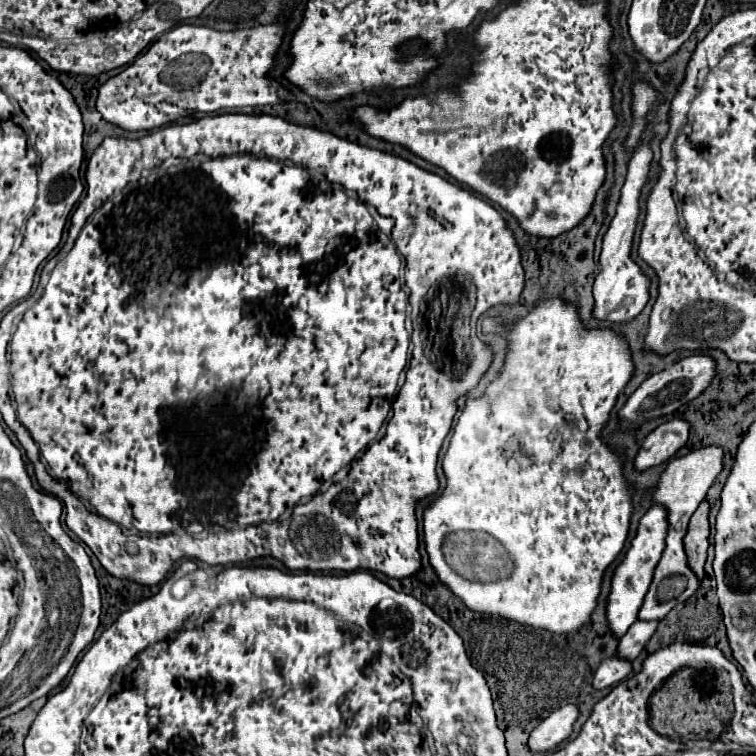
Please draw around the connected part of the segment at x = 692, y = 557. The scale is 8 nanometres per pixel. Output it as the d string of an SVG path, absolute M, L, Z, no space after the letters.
M703 501L695 515L689 521L689 531L683 539L685 551L689 557L689 567L697 573L699 579L703 579L703 565L707 559L707 549L709 549L709 503Z

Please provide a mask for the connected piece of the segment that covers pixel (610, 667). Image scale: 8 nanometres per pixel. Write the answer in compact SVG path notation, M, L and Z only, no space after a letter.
M615 655L613 659L605 659L605 661L599 665L599 669L597 669L595 677L593 677L593 687L595 687L595 689L607 689L607 687L611 687L611 685L617 685L617 683L623 681L631 671L633 671L631 663L629 663L627 659L623 659L623 657L619 657L619 655Z

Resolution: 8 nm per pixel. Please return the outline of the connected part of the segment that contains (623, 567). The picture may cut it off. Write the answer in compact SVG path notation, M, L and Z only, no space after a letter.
M655 503L639 521L639 529L625 559L613 573L611 595L607 599L607 619L615 637L623 637L627 629L637 621L639 607L643 605L643 595L647 595L647 587L651 585L651 575L659 563L659 555L663 553L663 543L667 537L667 509L661 503Z

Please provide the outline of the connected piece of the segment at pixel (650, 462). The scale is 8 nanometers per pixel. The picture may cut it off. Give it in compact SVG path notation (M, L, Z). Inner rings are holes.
M673 417L665 421L655 431L651 431L643 441L641 451L635 457L635 467L641 471L667 461L687 443L687 437L689 437L689 423L685 419Z

